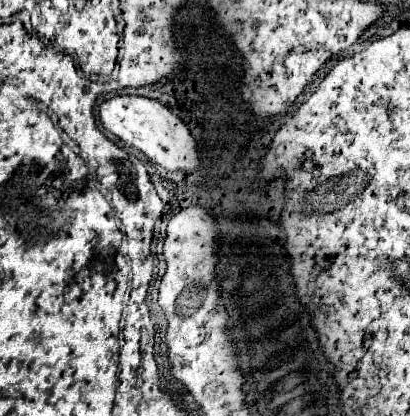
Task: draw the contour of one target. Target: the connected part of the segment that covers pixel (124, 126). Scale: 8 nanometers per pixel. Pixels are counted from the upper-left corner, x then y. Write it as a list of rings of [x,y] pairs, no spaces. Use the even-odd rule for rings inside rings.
[[[117,95],[101,103],[99,107],[99,119],[101,125],[119,137],[125,145],[131,145],[139,151],[143,151],[153,163],[165,167],[167,171],[179,171],[193,173],[199,167],[199,153],[197,143],[187,129],[187,125],[171,113],[165,105],[161,105],[155,99],[147,99],[141,95]]]

